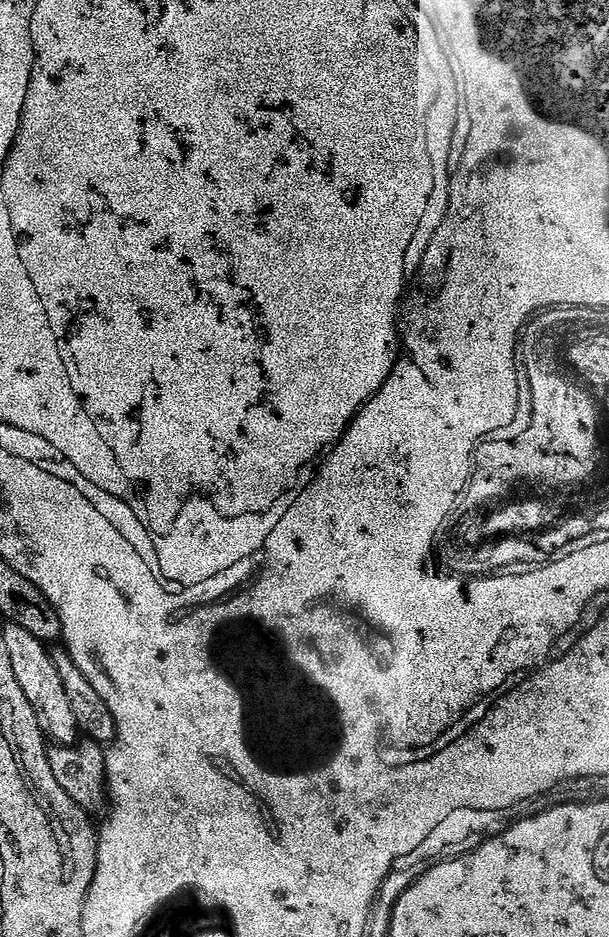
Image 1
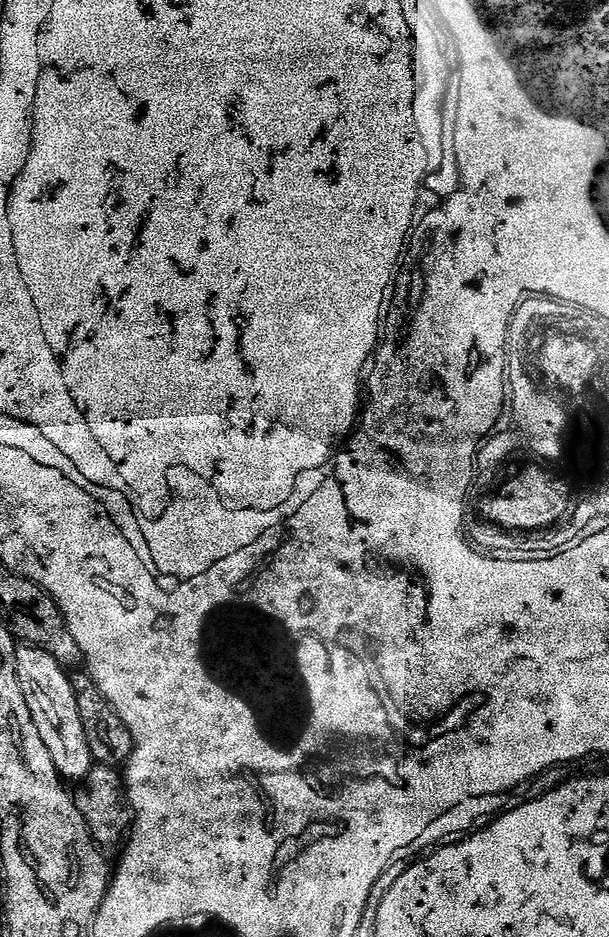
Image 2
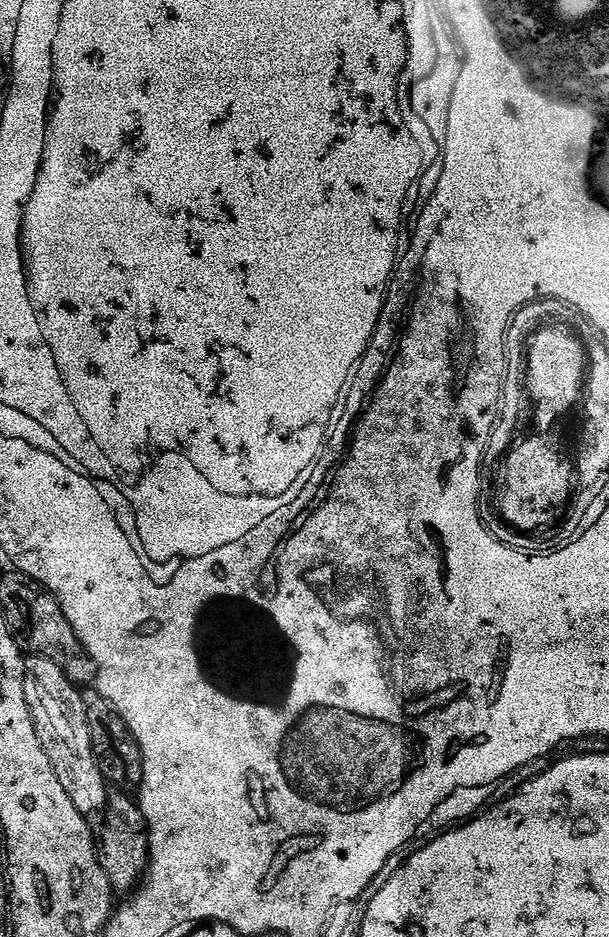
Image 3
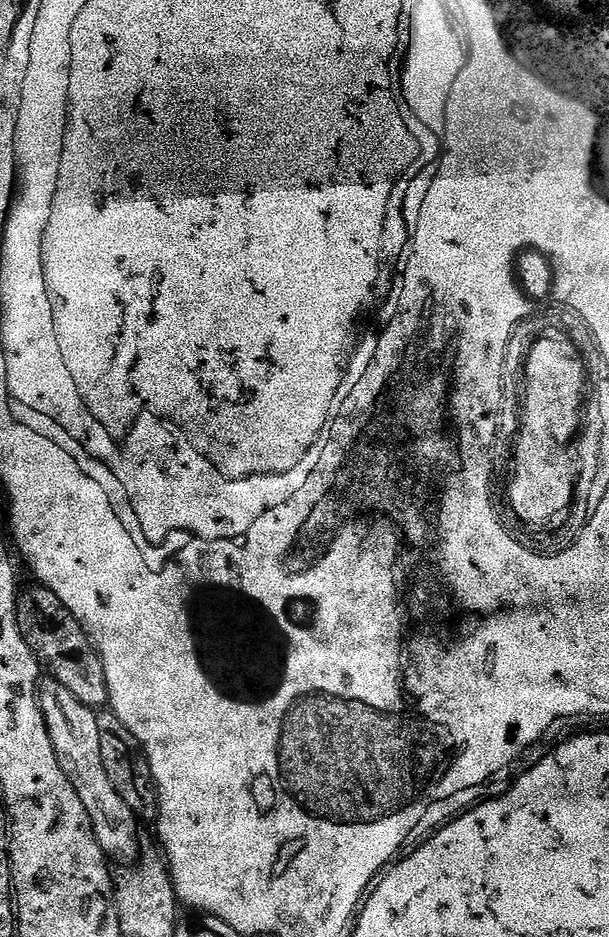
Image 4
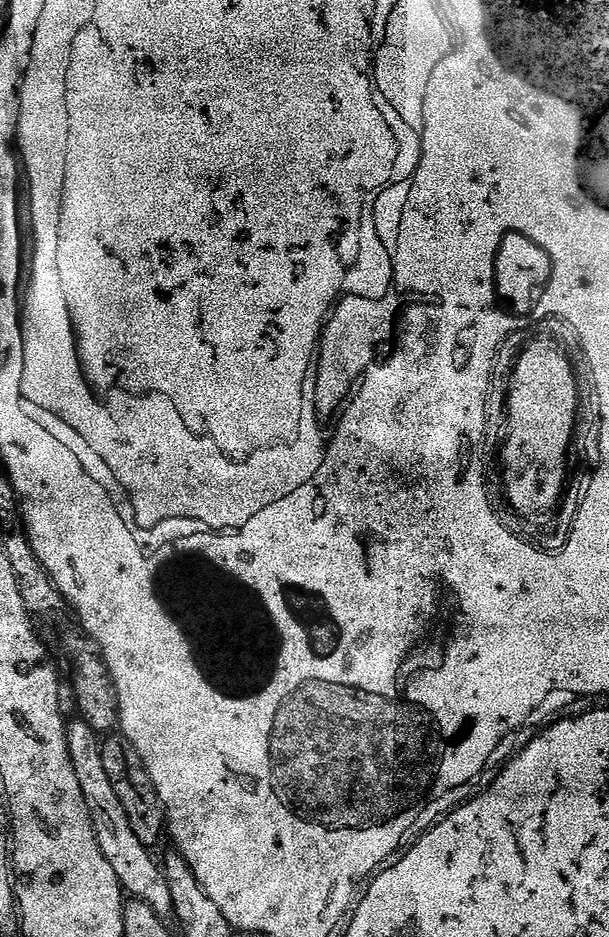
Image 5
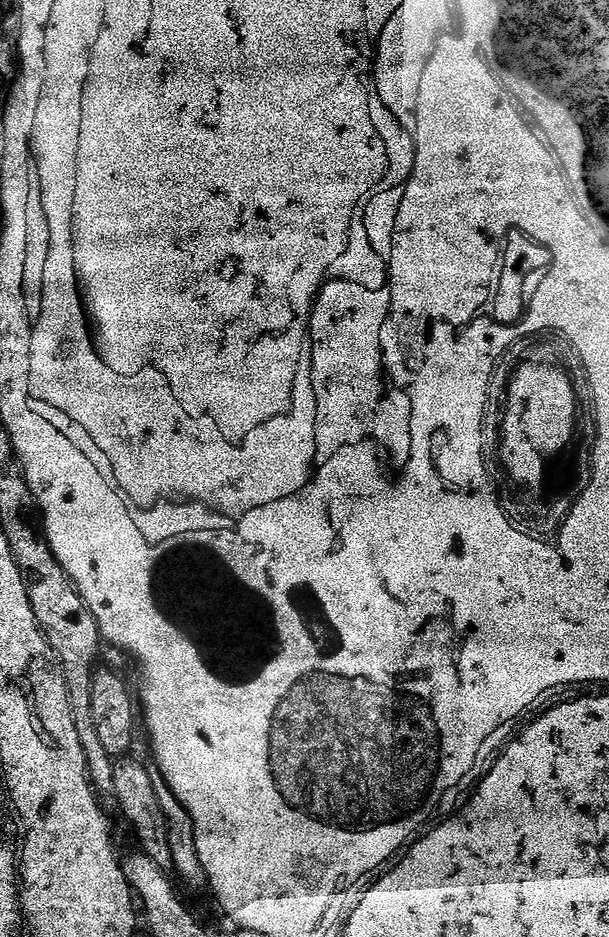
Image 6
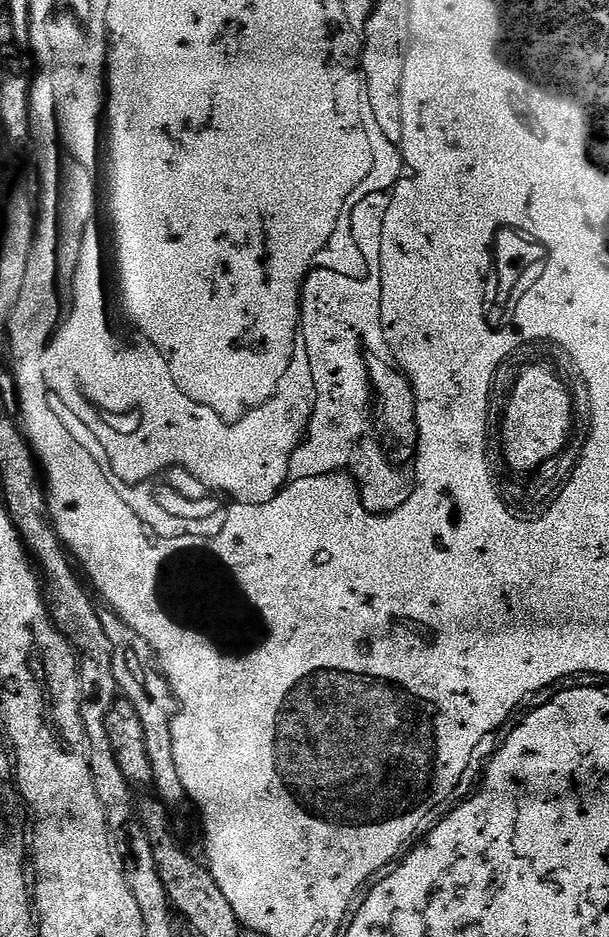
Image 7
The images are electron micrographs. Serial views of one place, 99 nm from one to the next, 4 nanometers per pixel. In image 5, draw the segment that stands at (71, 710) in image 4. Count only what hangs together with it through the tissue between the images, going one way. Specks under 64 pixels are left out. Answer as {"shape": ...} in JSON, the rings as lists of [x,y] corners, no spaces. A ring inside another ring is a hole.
{"shape":[[[76,718],[76,721],[68,724],[68,749],[70,760],[74,762],[74,774],[78,774],[78,786],[82,786],[86,806],[92,812],[98,846],[102,846],[106,862],[110,862],[114,874],[118,874],[121,888],[131,899],[149,904],[159,916],[171,917],[174,909],[163,867],[152,857],[153,849],[138,842],[138,837],[130,826],[130,818],[126,818],[126,810],[118,799],[114,786],[110,786],[110,774],[106,774],[106,765],[102,762],[101,737],[89,726],[87,720]]]}

